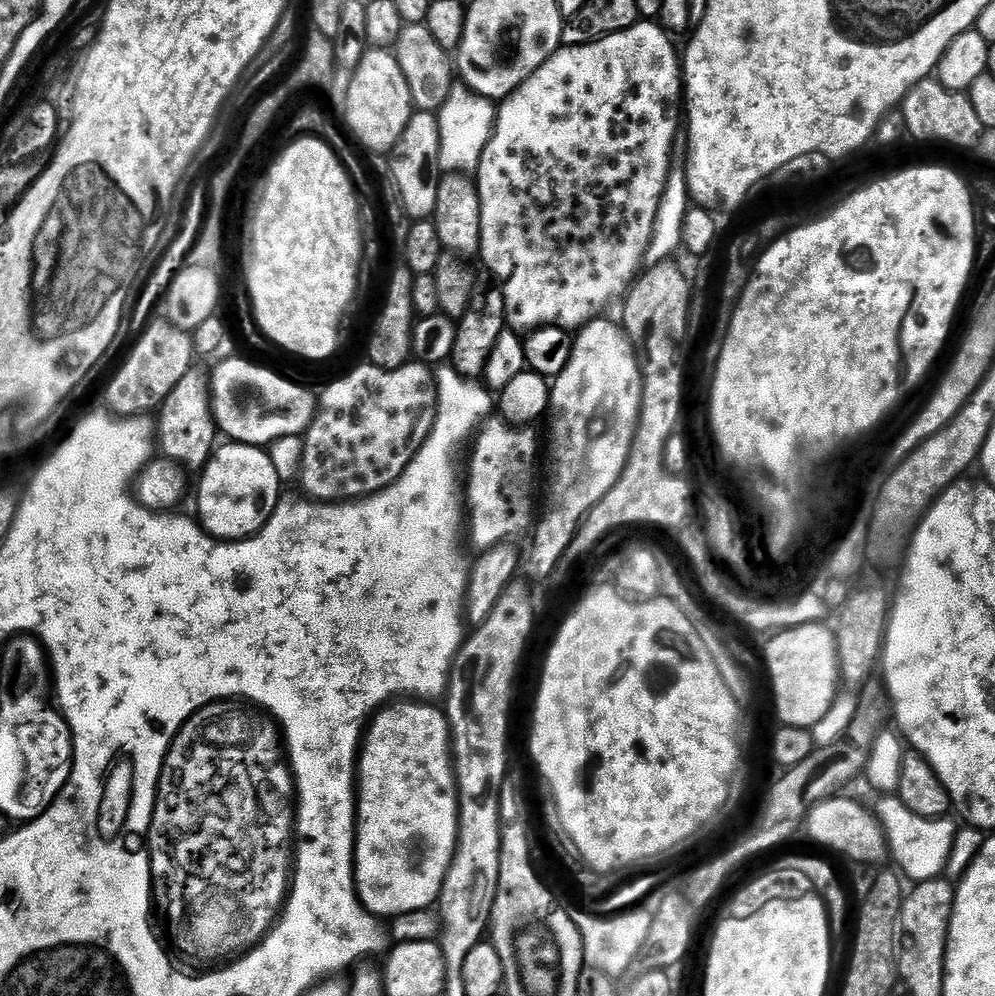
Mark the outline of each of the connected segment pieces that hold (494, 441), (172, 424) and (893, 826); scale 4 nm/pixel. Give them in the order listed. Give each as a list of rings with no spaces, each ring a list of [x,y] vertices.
[[[492,418],[479,429],[471,445],[472,461],[468,464],[468,480],[466,476],[466,504],[470,509],[470,532],[472,528],[472,540],[477,544],[477,549],[499,544],[507,537],[506,534],[516,534],[528,524],[528,515],[532,512],[532,471],[536,468],[536,436],[532,430],[528,426],[513,426],[503,419]]]
[[[199,366],[189,369],[178,382],[178,386],[174,386],[171,394],[161,403],[158,415],[160,415],[160,420],[158,419],[159,451],[167,459],[183,464],[189,469],[203,469],[214,451],[214,445],[217,443],[216,436],[218,437],[216,421],[212,415],[212,389],[209,373],[203,372]]]
[[[884,796],[880,800],[874,810],[884,828],[891,857],[895,858],[903,870],[901,873],[906,878],[912,878],[914,882],[937,879],[947,869],[958,831],[957,824],[955,825],[949,817],[924,819],[910,811],[898,796]]]

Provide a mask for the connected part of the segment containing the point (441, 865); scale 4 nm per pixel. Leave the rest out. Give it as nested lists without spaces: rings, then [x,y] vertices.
[[[396,702],[377,711],[367,725],[358,753],[356,892],[365,908],[381,918],[395,918],[410,910],[431,909],[440,899],[448,867],[456,853],[460,805],[450,729],[447,715],[432,707],[436,706],[428,702]]]

